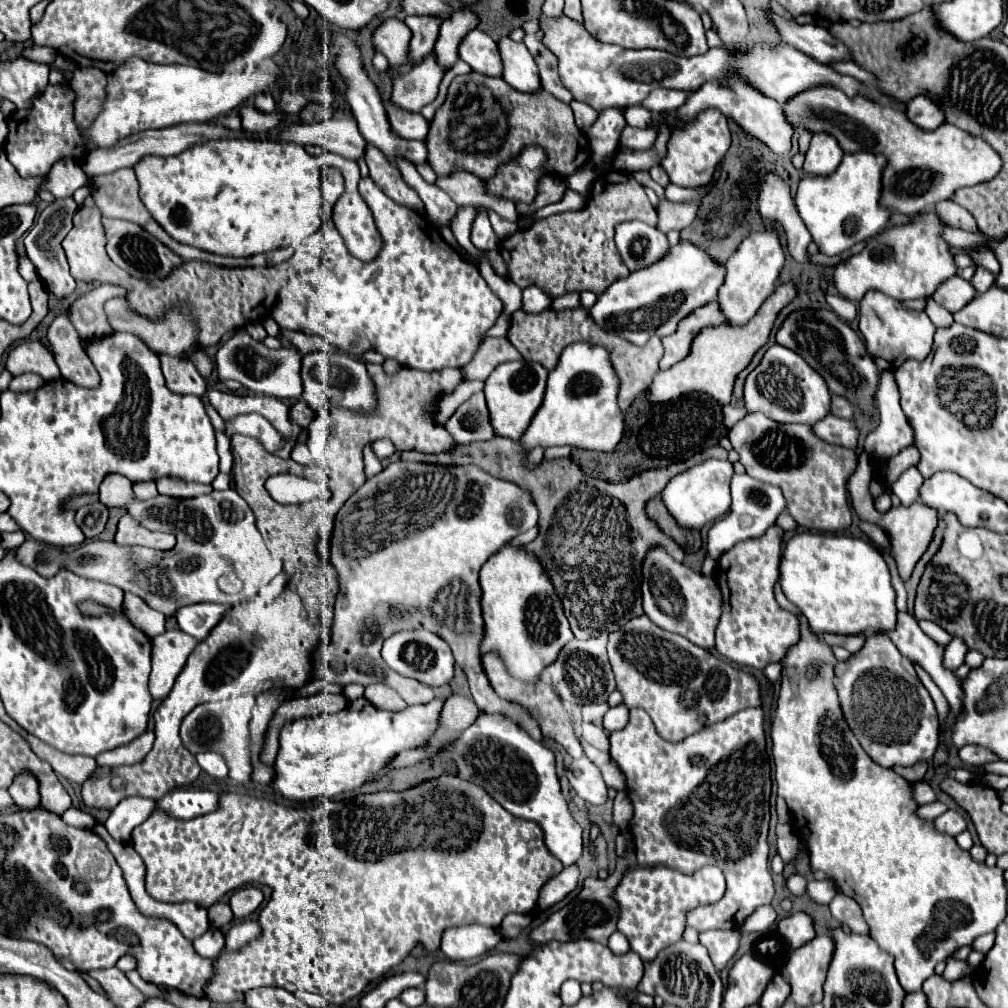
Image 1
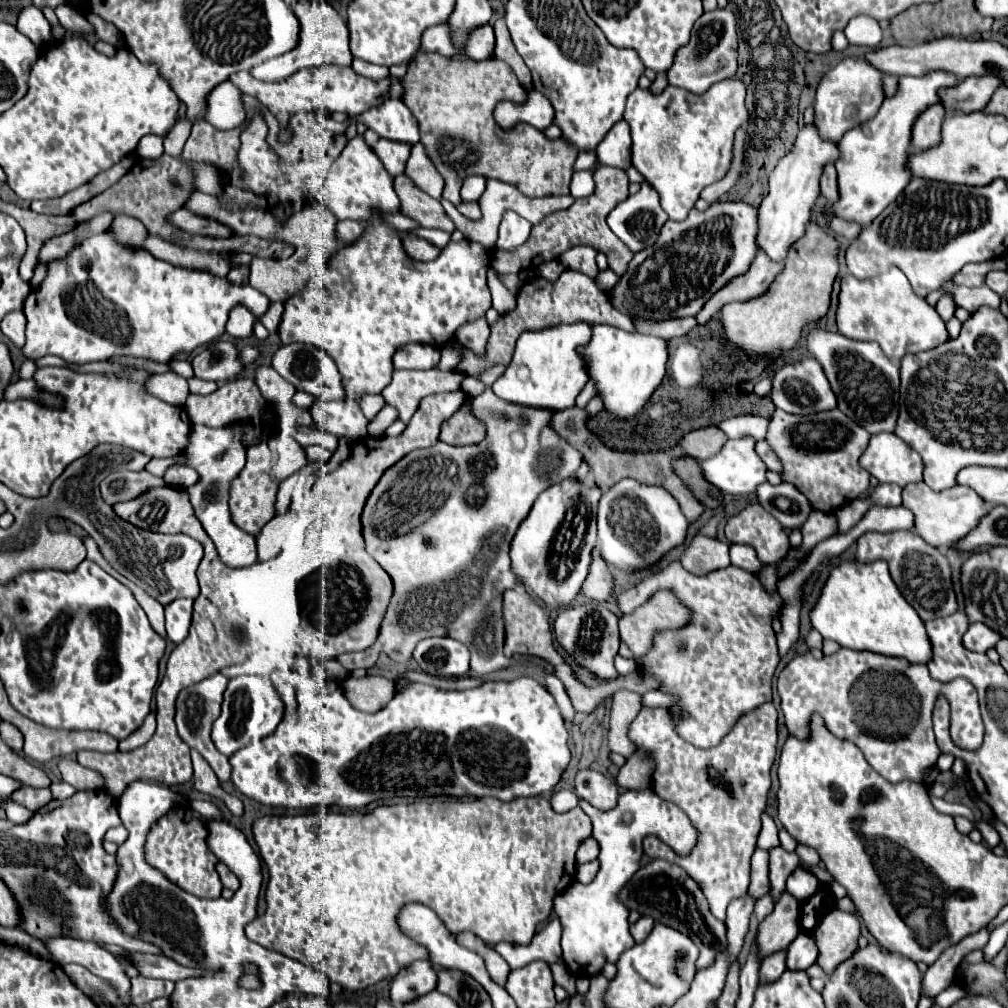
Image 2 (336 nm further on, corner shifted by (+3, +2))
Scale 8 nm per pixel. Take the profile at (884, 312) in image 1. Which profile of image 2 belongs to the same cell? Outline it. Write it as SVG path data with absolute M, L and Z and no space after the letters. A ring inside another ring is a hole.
M899 268L875 276L871 280L857 280L853 274L841 278L841 294L837 308L837 328L851 340L873 340L881 350L899 364L905 354L917 354L937 348L949 340L943 318L933 306L919 298L905 274Z

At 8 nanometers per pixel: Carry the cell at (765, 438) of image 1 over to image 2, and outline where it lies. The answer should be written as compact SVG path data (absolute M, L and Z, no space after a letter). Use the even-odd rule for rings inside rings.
M839 408L811 416L775 410L765 438L783 462L785 472L781 478L797 486L815 510L835 512L869 490L871 474L859 466L859 458L865 452L871 434L849 420Z

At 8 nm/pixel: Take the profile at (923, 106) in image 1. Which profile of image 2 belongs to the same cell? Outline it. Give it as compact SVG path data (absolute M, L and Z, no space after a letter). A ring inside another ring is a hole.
M969 76L955 88L941 90L941 100L945 108L969 114L983 110L999 86L1003 86L1003 78L999 76Z

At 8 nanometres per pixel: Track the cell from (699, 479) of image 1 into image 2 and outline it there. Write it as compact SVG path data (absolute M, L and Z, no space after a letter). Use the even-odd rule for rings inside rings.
M741 436L737 440L727 440L727 444L721 448L721 452L717 456L701 462L701 468L703 468L705 478L713 486L717 486L721 492L733 494L733 496L751 494L757 490L757 486L767 482L767 476L765 476L767 466L759 458L759 454L755 452L755 438L753 436Z

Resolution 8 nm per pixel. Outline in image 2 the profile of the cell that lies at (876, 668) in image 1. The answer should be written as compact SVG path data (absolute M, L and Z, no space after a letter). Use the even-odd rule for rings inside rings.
M839 648L833 656L823 656L821 660L815 660L811 652L795 656L779 674L777 678L777 692L783 702L783 714L785 724L789 728L789 734L799 740L809 740L811 736L811 716L819 714L825 722L825 728L835 734L837 738L855 742L863 754L865 760L871 764L871 768L881 774L887 782L923 782L923 770L929 770L935 766L941 750L935 742L933 724L931 724L931 710L939 694L945 694L951 706L951 738L959 748L973 750L979 748L983 742L983 722L977 702L977 690L967 678L955 678L947 684L937 682L929 676L929 670L925 664L905 664L905 660L889 660L889 656L873 656L873 652L853 652L847 648Z

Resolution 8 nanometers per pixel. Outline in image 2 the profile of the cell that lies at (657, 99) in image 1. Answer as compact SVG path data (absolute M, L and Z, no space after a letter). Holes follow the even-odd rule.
M717 8L711 12L703 12L701 18L697 18L691 30L689 44L677 52L673 66L667 70L667 76L669 84L701 94L711 84L725 78L733 78L735 72L737 72L737 20L729 8L723 10Z

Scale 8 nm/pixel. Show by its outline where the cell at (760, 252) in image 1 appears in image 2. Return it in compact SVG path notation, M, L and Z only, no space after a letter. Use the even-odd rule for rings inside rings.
M803 124L797 132L797 138L793 142L793 148L789 154L785 154L775 170L769 174L769 194L763 198L759 206L759 234L757 244L761 250L767 252L773 260L785 260L791 244L799 240L805 234L805 228L809 224L811 208L815 206L819 198L819 178L821 170L827 164L835 164L841 158L841 152L837 148L837 142L821 138L815 124Z

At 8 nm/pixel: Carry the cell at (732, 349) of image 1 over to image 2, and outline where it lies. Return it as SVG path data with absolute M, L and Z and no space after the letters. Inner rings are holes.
M811 222L805 236L789 248L783 272L773 280L765 294L721 308L719 318L725 328L727 340L747 352L751 358L779 358L783 352L791 350L801 338L803 330L823 318L829 310L831 288L839 272L837 254L839 242L819 224Z

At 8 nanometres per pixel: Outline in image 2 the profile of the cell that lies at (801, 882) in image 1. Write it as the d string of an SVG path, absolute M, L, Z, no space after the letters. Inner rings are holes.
M799 844L795 852L797 852L797 856L799 856L805 864L811 864L811 866L819 864L819 854L817 854L815 848L809 848L809 846L805 846L805 844Z

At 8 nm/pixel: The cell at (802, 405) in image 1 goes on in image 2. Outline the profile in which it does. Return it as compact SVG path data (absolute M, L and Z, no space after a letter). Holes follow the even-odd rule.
M803 358L799 362L783 366L773 376L773 390L771 400L777 408L789 412L789 414L813 414L821 410L833 410L837 406L837 398L829 386L829 380L821 368L821 364L815 358Z

